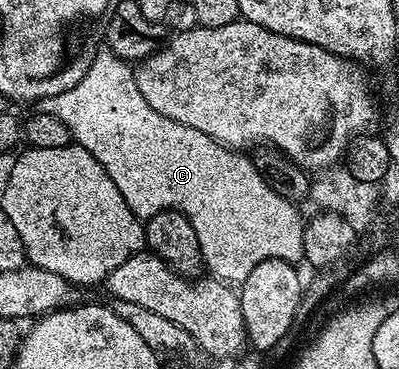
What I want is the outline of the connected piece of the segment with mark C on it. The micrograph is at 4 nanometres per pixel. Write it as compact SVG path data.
M108 49L98 50L94 54L87 73L83 73L82 79L79 80L79 85L71 85L71 89L67 89L67 93L59 93L53 99L40 100L39 107L40 110L59 117L59 121L63 121L63 125L67 125L67 129L71 129L73 143L91 153L91 156L99 161L99 164L106 170L107 176L111 177L116 188L123 195L123 200L131 209L131 213L137 215L139 220L150 219L153 215L158 215L160 211L170 209L184 213L187 221L191 221L191 229L195 229L195 237L199 237L199 249L201 250L201 262L204 270L214 279L220 279L222 283L230 285L239 285L247 277L247 273L251 273L251 269L255 269L255 265L259 265L259 261L282 259L297 265L304 260L303 237L307 223L304 218L301 220L301 215L297 212L299 210L298 204L284 199L275 190L273 184L257 170L248 154L232 150L222 143L215 142L211 137L207 137L207 133L199 133L199 129L191 129L191 125L179 125L179 121L171 121L171 117L163 117L163 113L155 113L155 109L151 109L151 105L147 105L147 101L143 101L143 93L139 93L134 68L115 52Z

